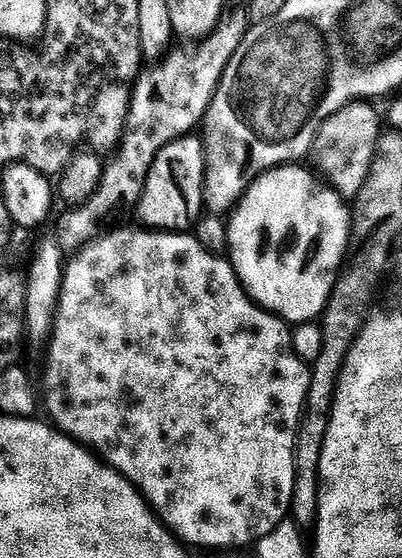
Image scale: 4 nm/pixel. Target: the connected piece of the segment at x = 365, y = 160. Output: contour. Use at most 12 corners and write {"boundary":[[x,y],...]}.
{"boundary":[[355,100],[315,134],[312,167],[346,202],[371,174],[382,117]]}

